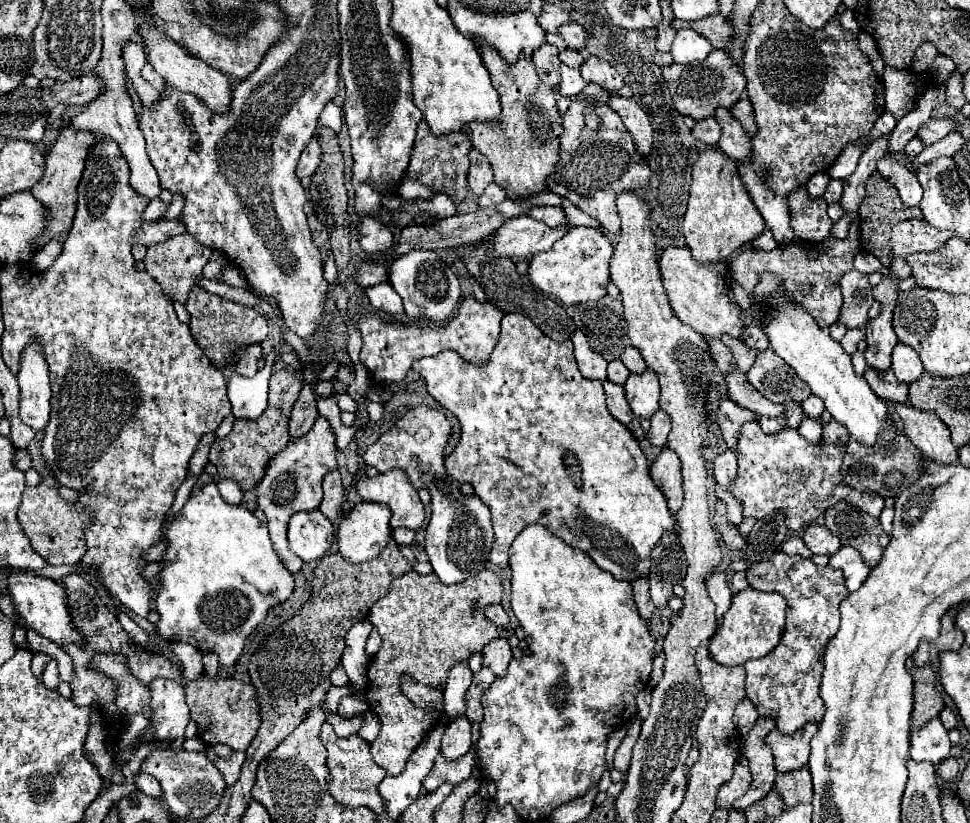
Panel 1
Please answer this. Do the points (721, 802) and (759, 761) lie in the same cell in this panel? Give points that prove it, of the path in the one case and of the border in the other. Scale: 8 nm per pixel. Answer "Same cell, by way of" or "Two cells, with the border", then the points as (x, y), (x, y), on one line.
Two cells, with the border (733, 807), (734, 802), (740, 796), (744, 796), (751, 784), (749, 763), (746, 756), (742, 754)

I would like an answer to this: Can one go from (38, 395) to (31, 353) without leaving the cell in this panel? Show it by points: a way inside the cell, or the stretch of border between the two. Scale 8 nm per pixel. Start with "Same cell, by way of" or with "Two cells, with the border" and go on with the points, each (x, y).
Same cell, by way of (30, 379)

